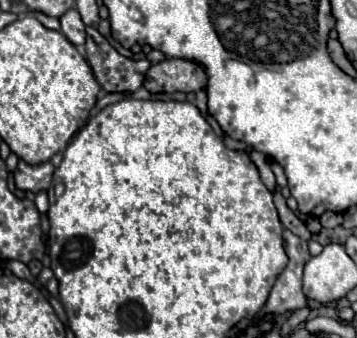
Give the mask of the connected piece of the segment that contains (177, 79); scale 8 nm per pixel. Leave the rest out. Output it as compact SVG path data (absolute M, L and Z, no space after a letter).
M167 58L153 64L145 76L145 88L157 92L197 92L205 88L207 74L203 66L183 58Z

